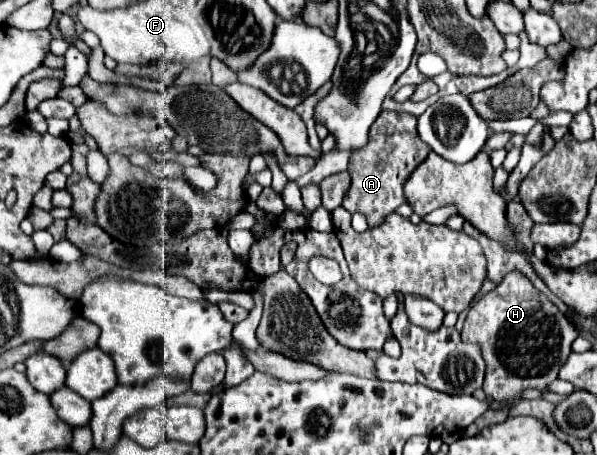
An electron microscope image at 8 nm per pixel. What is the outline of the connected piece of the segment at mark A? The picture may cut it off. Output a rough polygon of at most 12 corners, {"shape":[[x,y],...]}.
{"shape":[[382,113],[350,159],[348,211],[368,227],[406,203],[432,149],[410,113]]}

